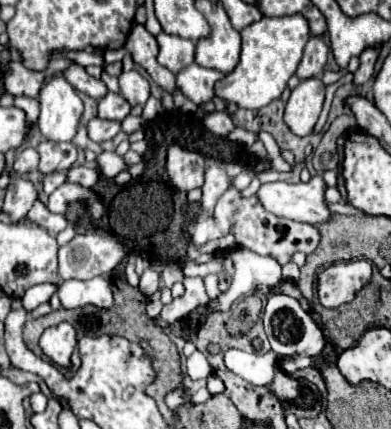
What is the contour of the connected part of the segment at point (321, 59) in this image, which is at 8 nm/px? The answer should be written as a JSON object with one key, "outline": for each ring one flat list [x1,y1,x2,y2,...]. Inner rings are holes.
{"outline":[[310,37,310,41,304,47,304,57,296,69,298,79,310,79,318,77,326,65,328,57,328,45,322,37]]}

